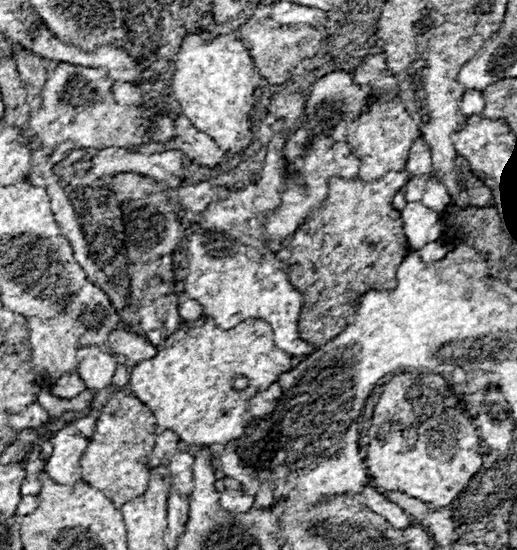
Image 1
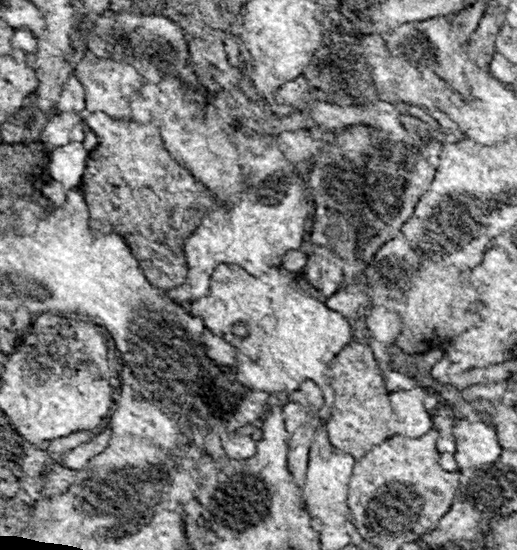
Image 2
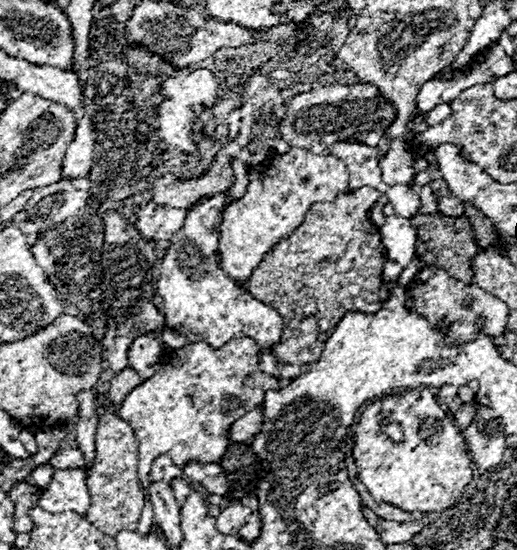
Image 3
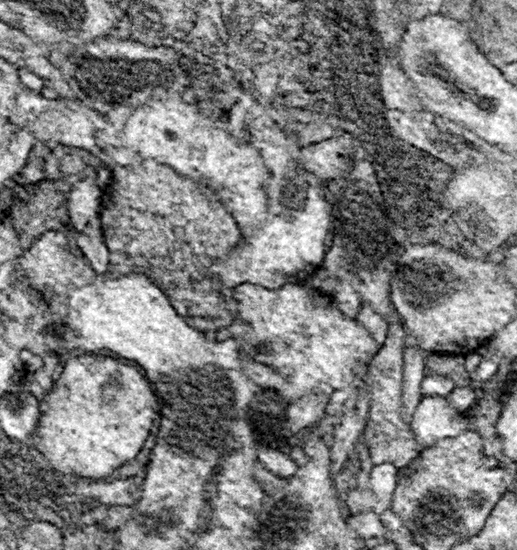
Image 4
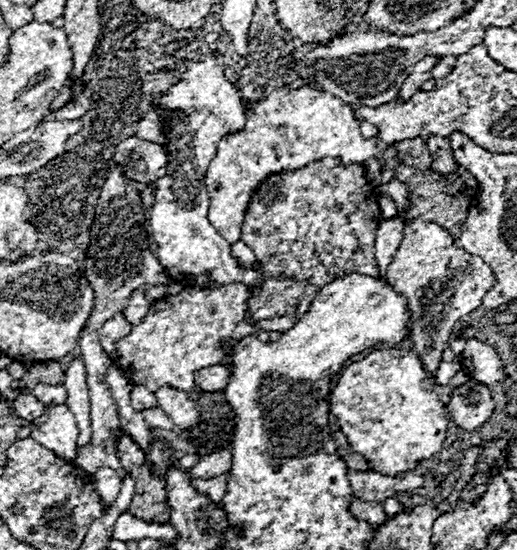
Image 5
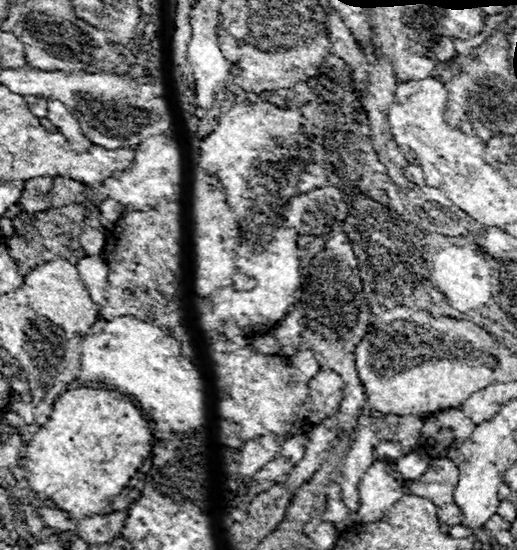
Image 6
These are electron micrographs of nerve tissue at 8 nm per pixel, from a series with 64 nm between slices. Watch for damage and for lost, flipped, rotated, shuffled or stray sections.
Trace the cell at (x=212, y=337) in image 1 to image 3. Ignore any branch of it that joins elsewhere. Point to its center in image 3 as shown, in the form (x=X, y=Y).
(x=195, y=394)

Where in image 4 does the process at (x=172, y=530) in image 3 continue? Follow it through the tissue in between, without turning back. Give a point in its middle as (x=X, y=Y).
(x=348, y=431)

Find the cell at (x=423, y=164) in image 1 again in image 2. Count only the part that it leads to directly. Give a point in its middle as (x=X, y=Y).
(x=73, y=94)

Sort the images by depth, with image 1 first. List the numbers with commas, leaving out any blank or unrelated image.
1, 2, 3, 4, 5, 6

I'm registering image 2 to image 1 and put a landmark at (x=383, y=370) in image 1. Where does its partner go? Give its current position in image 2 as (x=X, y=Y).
(x=98, y=310)

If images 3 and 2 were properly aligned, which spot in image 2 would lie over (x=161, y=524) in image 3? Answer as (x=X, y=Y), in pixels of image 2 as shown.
(x=309, y=448)

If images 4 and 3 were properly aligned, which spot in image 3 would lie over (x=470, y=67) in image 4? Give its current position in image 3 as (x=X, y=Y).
(x=0, y=146)

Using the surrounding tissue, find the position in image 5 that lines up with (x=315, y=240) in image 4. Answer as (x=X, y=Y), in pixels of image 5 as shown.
(x=167, y=242)

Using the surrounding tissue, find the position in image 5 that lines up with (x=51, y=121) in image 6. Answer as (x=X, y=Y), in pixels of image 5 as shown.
(x=426, y=81)

